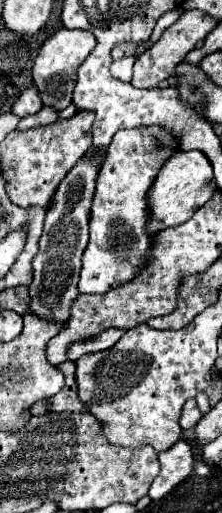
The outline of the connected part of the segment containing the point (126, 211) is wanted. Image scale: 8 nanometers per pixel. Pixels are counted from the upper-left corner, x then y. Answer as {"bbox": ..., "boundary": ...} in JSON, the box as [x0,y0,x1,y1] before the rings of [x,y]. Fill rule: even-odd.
{"bbox":[79,125,179,293],"boundary":[[[163,125],[135,127],[115,133],[97,177],[89,215],[89,245],[83,253],[79,293],[107,293],[133,281],[135,275],[143,271],[147,253],[153,245],[153,235],[147,231],[147,223],[151,219],[147,193],[165,161],[177,149],[179,143],[175,135],[171,135]]]}

